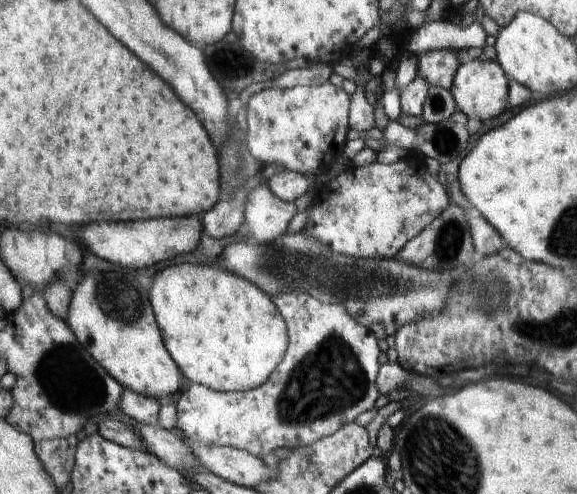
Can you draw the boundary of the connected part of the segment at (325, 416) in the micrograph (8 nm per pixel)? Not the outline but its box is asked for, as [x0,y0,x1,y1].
[174,291,380,457]

